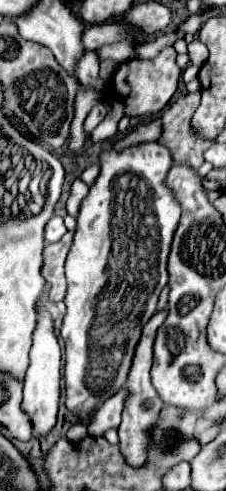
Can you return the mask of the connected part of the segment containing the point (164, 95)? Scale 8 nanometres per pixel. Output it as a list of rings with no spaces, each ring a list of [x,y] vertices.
[[[170,46],[162,50],[154,60],[130,60],[122,64],[112,82],[110,88],[106,88],[106,94],[110,96],[124,96],[126,104],[126,116],[152,116],[158,114],[174,96],[180,80],[180,68],[176,64],[176,50]]]

